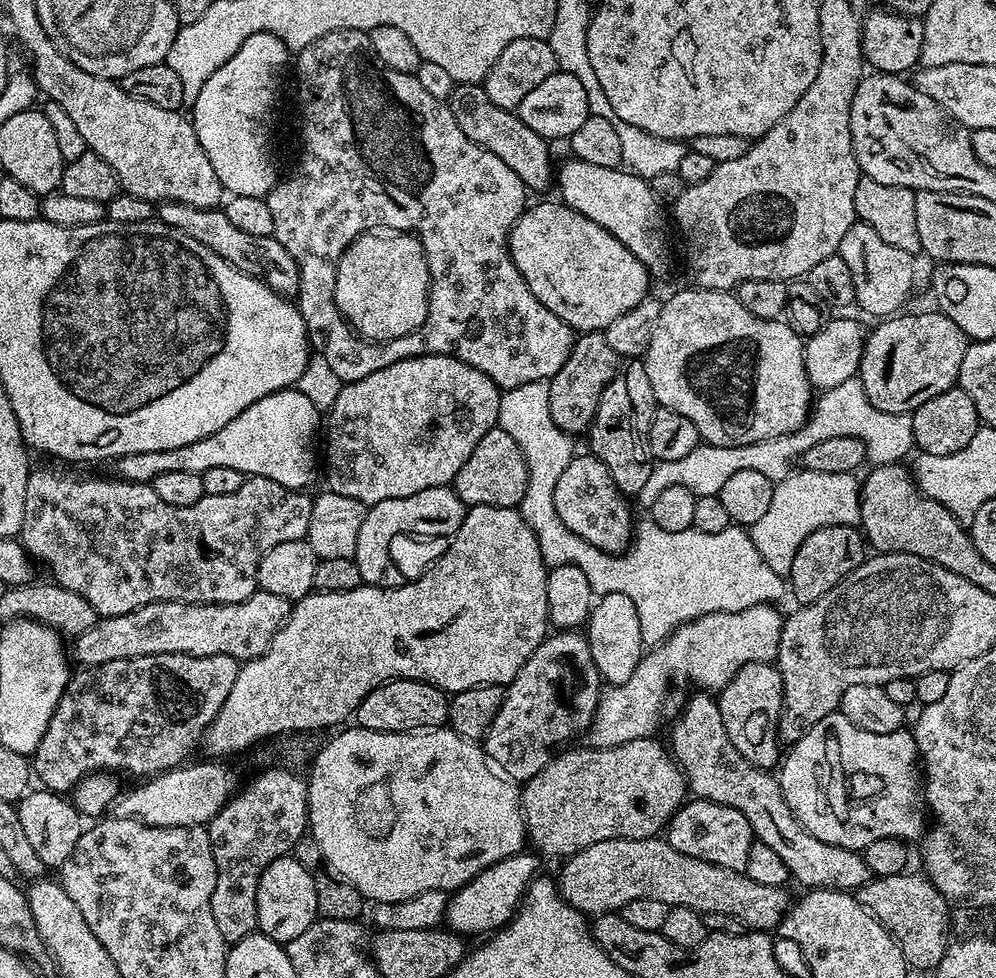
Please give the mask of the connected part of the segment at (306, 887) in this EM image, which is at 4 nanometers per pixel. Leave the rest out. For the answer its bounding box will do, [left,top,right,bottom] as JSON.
[256,855,318,946]

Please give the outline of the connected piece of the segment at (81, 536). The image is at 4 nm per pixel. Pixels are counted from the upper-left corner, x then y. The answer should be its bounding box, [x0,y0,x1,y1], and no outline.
[19,467,313,617]

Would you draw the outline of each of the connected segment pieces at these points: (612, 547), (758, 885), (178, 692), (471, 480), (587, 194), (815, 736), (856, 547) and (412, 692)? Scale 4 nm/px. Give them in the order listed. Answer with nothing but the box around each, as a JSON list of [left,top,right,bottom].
[[554,454,634,554],[558,838,790,930],[30,652,241,794],[454,427,528,508],[558,158,670,277],[778,710,926,850],[786,524,866,606],[354,680,449,732]]

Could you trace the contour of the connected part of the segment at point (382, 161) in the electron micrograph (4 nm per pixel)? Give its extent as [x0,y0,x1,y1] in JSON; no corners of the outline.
[267,28,574,390]

